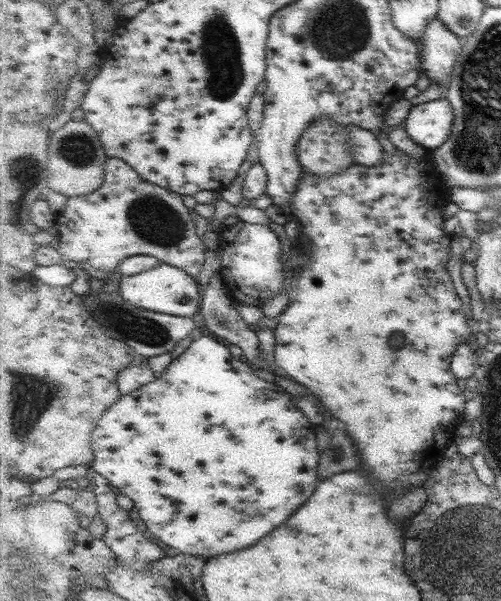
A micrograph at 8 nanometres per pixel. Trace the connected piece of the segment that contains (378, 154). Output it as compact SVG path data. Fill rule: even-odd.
M353 127L352 150L358 164L369 167L379 167L384 165L386 152L384 147L380 145L380 139L368 129L364 127Z

